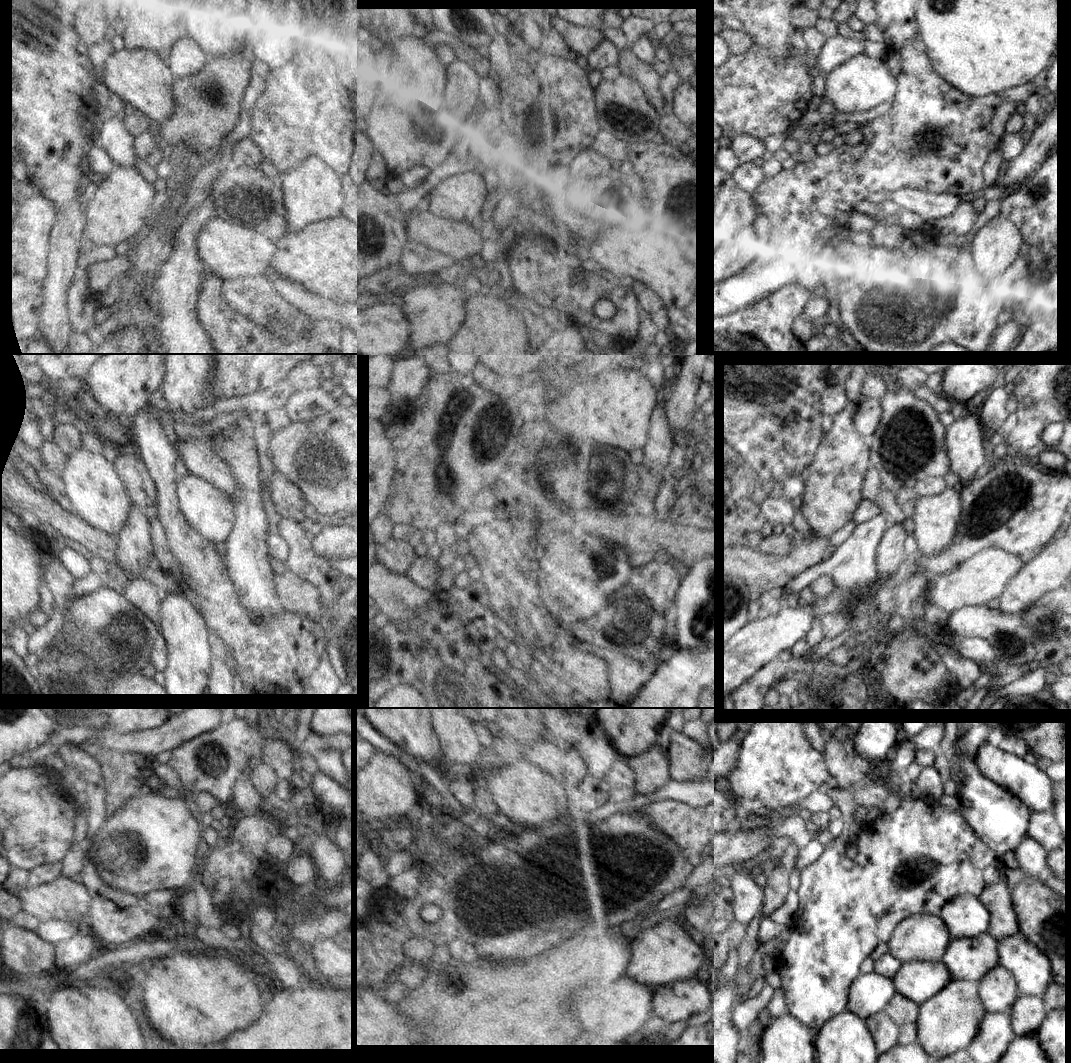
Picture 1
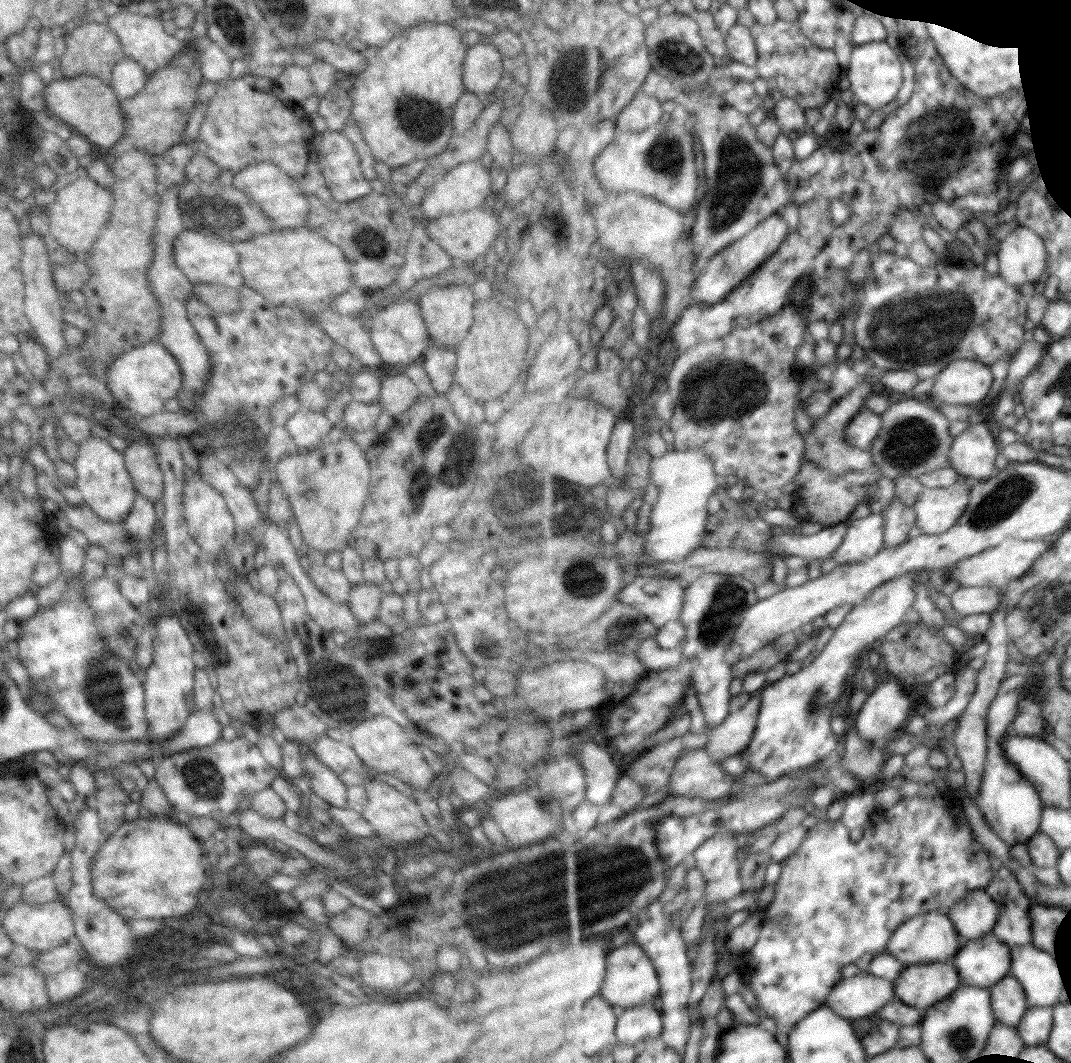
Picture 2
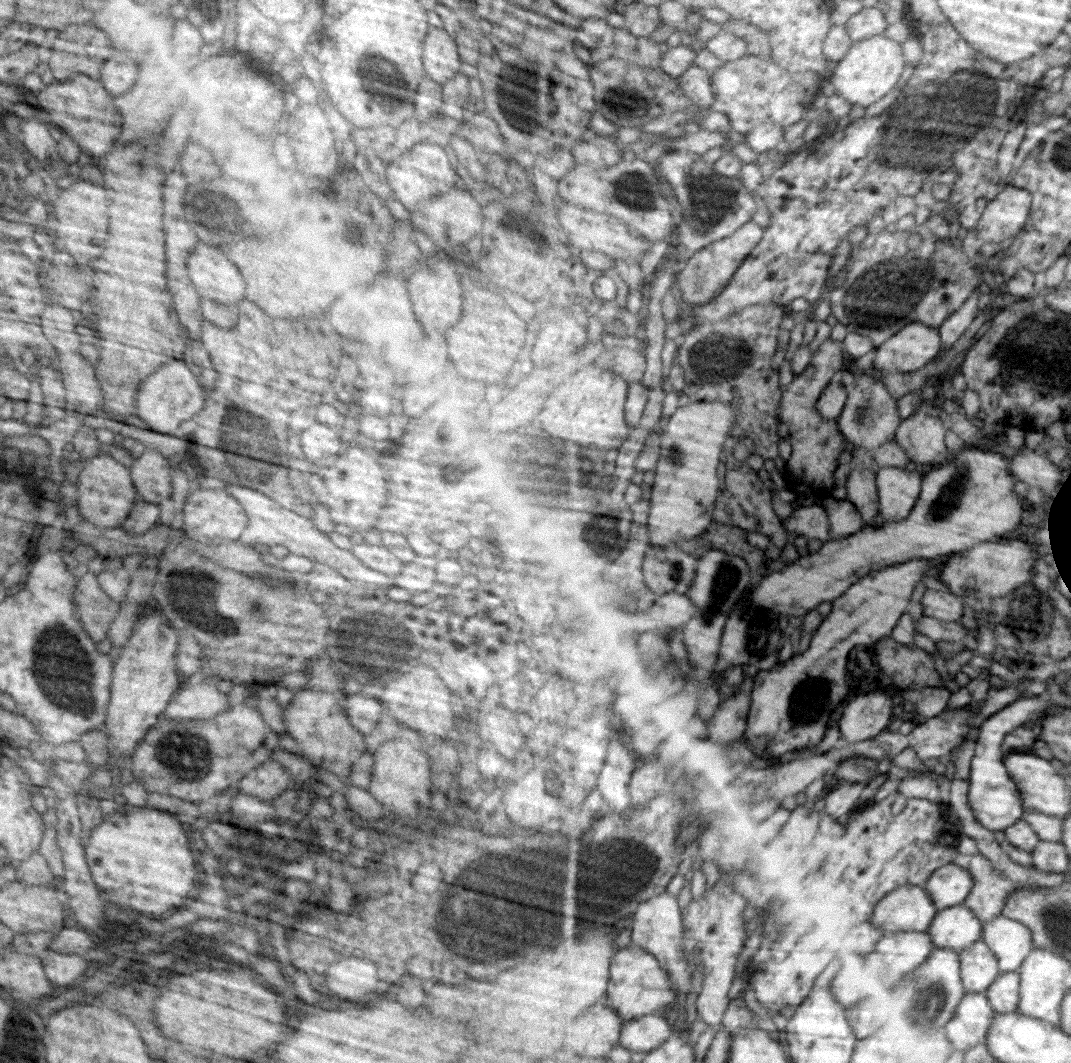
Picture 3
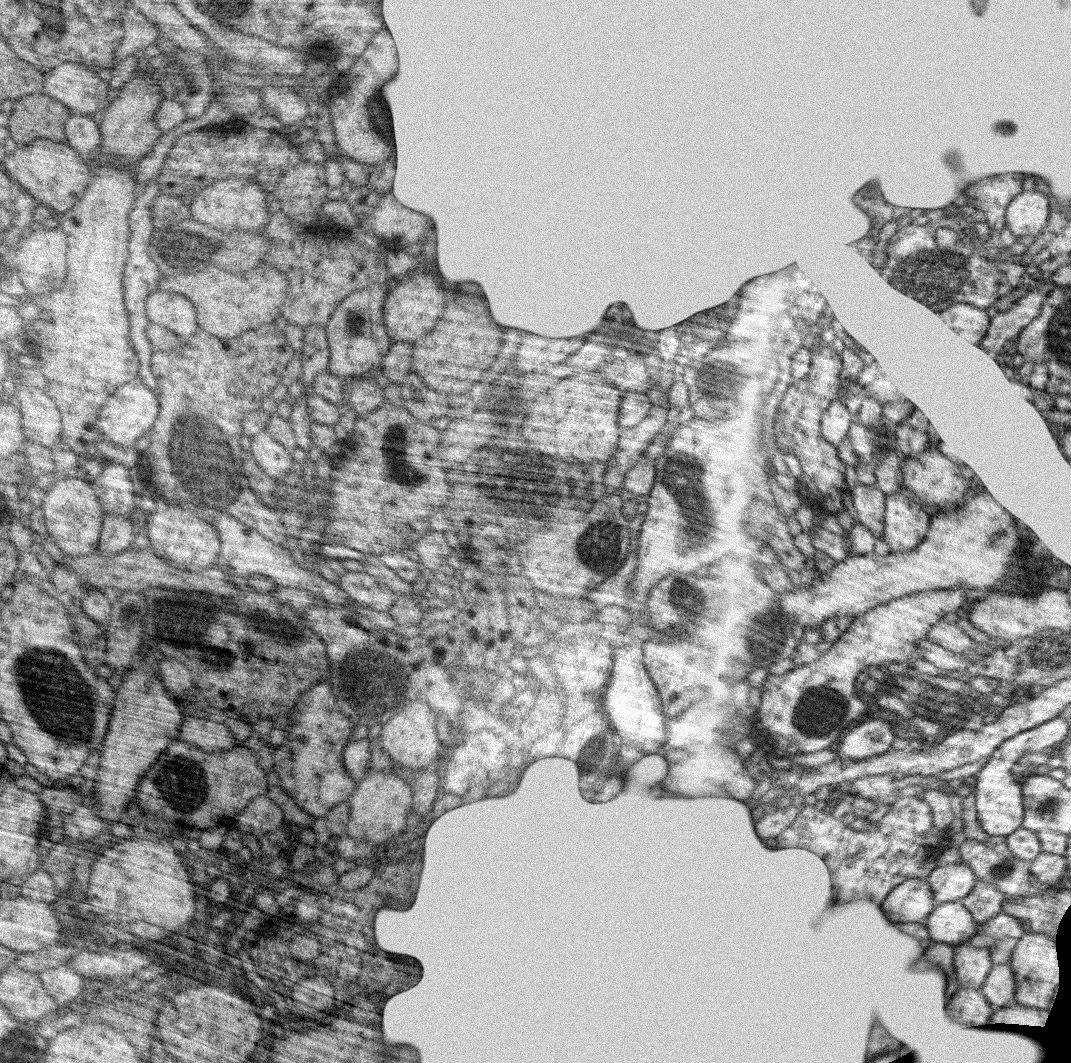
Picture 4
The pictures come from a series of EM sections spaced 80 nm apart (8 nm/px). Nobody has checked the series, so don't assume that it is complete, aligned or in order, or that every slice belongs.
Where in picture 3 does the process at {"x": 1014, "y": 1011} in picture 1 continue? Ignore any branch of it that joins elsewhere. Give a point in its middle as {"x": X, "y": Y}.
{"x": 1005, "y": 995}

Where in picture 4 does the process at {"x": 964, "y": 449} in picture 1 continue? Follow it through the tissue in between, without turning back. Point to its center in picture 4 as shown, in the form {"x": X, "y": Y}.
{"x": 937, "y": 481}

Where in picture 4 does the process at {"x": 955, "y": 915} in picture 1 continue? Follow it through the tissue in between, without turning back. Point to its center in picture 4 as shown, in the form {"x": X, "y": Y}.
{"x": 954, "y": 881}

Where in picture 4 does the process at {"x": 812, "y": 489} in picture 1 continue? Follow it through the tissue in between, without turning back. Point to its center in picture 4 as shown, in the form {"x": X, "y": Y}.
{"x": 800, "y": 432}

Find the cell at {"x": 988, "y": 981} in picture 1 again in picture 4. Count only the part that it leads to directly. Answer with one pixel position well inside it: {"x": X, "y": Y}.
{"x": 974, "y": 964}

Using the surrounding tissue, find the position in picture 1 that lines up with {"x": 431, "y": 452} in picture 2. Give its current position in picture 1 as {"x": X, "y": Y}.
{"x": 454, "y": 423}

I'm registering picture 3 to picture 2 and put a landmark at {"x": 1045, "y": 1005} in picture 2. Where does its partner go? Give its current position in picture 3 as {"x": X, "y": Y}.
{"x": 1008, "y": 966}

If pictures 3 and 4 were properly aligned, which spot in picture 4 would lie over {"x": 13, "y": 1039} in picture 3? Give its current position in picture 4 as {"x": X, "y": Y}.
{"x": 15, "y": 1060}

